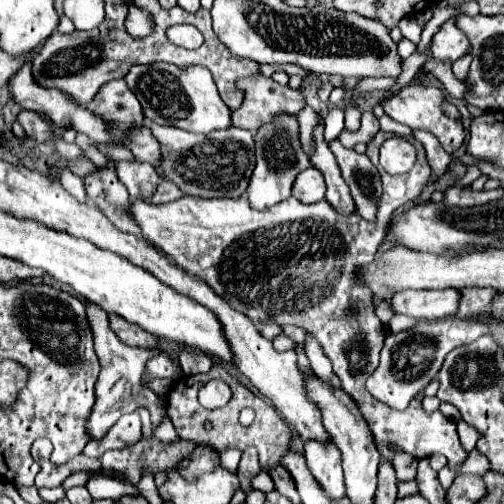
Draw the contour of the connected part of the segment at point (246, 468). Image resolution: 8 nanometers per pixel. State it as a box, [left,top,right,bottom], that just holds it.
[240,447,260,493]

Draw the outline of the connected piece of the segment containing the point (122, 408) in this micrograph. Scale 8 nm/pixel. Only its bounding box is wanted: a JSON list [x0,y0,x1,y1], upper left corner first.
[86,303,180,439]

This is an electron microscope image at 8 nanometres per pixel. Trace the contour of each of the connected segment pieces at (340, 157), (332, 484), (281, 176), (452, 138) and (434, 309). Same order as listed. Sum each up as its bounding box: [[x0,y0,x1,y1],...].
[[330,139,382,219],[304,439,344,499],[246,113,310,209],[384,83,466,154],[390,289,460,321]]

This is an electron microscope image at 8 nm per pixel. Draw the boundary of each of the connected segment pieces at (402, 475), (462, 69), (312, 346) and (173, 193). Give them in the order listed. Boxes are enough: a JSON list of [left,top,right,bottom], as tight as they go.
[[392,451,418,481],[452,51,472,81],[306,335,340,387],[148,179,184,203]]

